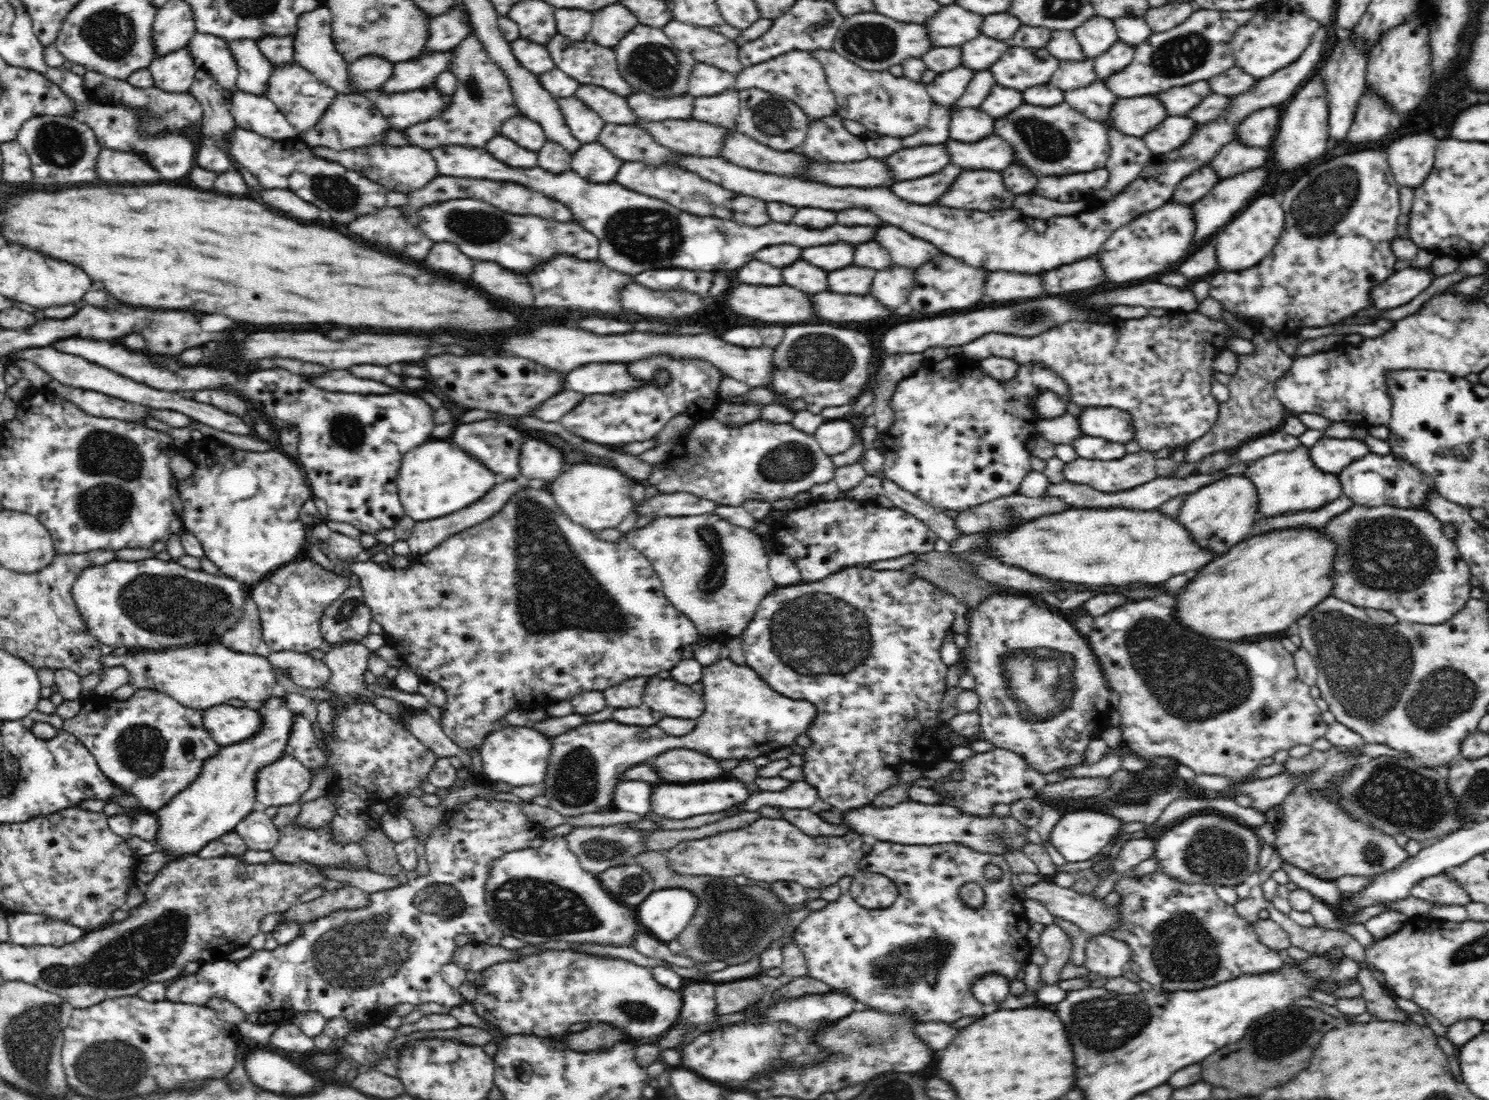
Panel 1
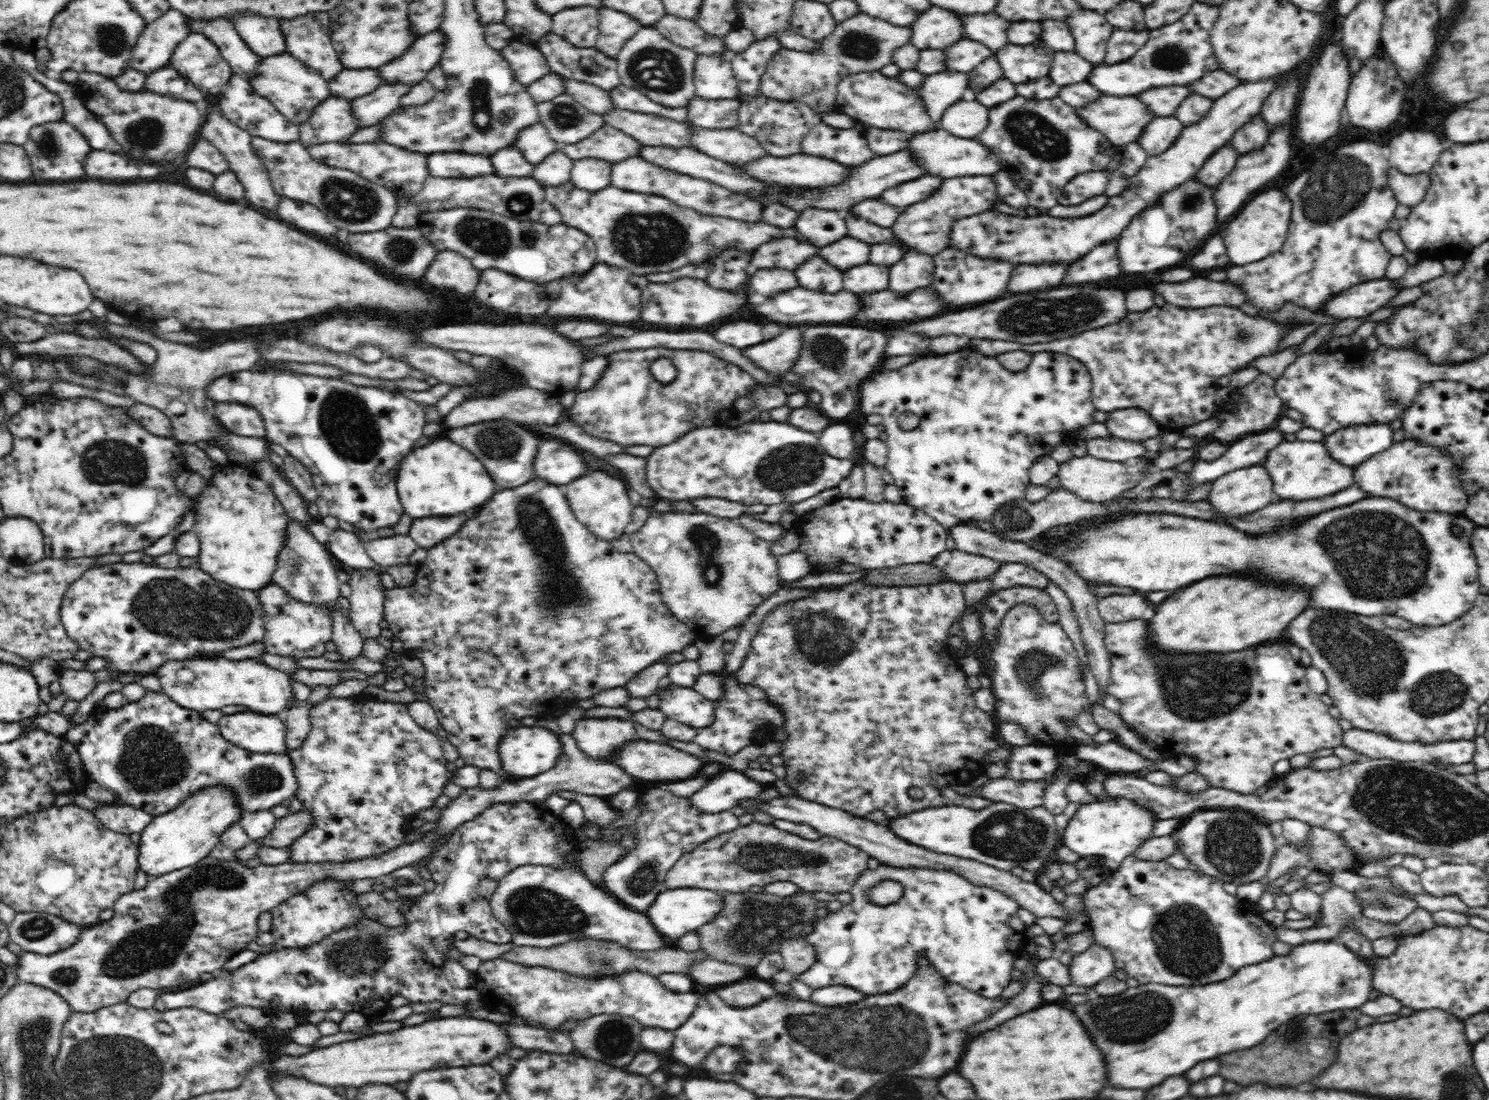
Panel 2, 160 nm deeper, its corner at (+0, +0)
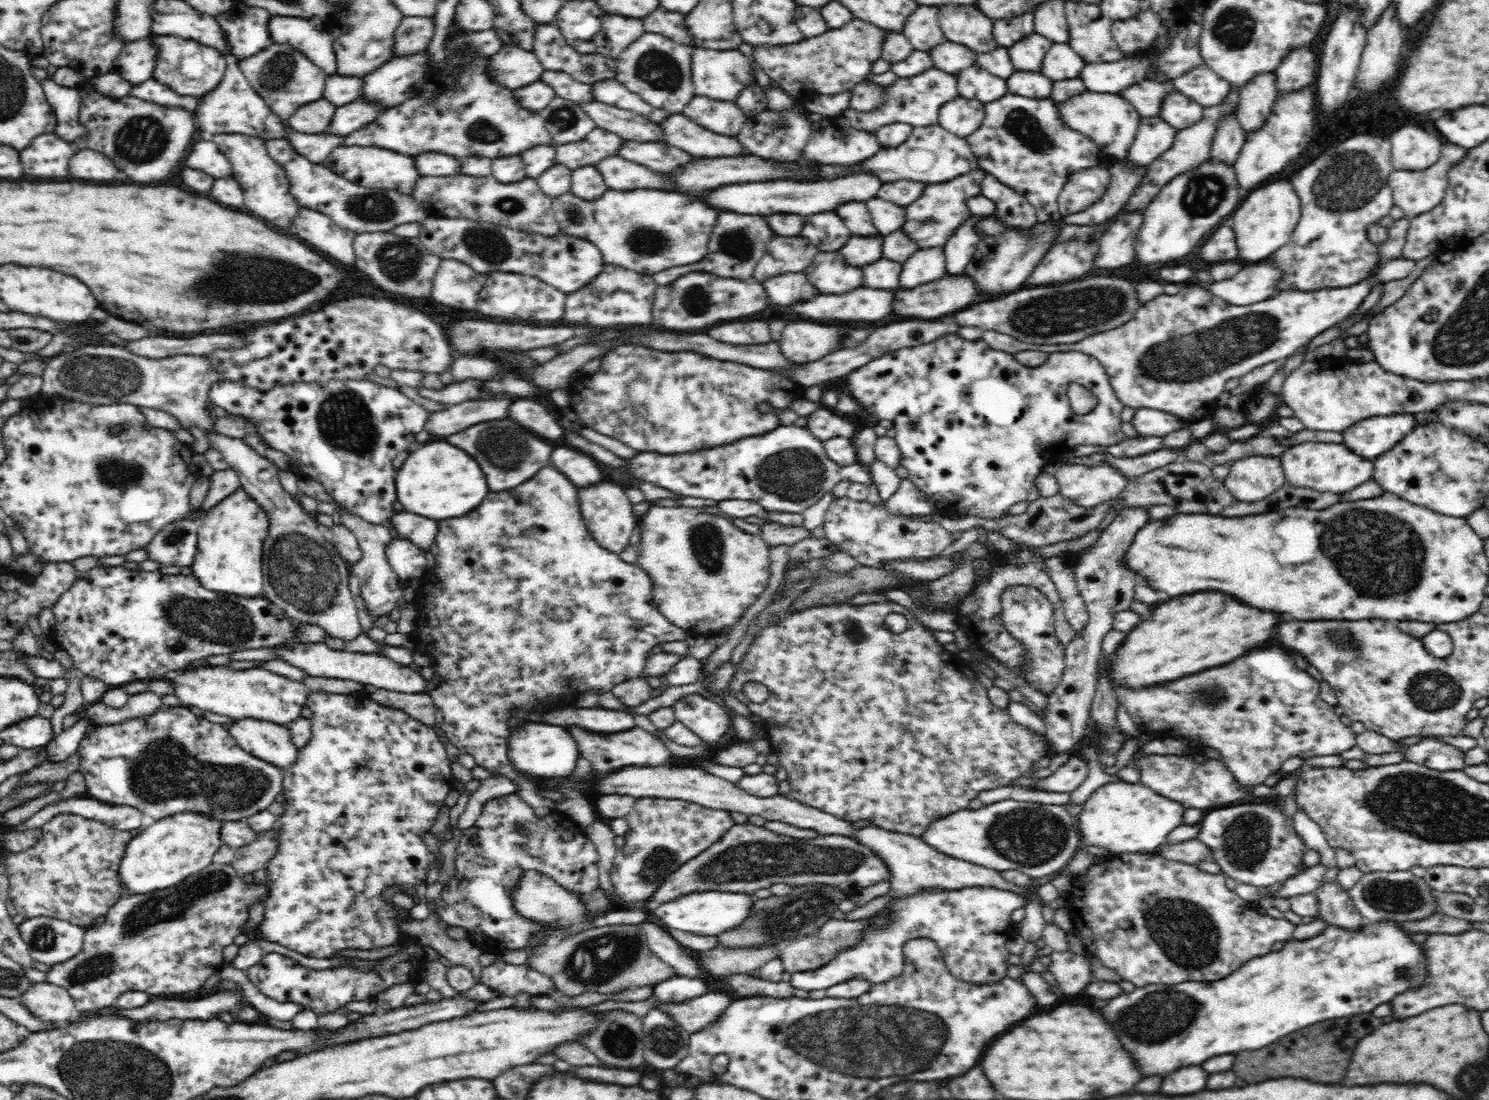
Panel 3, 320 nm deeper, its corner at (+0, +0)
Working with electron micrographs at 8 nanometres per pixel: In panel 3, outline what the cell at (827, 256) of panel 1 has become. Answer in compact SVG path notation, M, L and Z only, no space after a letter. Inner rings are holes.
M852 236L838 252L852 266L866 266L883 257L882 244L882 236Z

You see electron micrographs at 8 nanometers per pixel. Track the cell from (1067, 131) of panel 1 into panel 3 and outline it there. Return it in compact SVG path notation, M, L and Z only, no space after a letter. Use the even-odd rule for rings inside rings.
M1008 92L983 105L985 114L980 128L965 137L976 154L978 168L1023 194L1035 208L1039 222L1062 220L1058 196L1070 174L1090 167L1106 169L1114 161L1097 149L1091 138L1064 125L1056 102L1050 98L1036 100Z

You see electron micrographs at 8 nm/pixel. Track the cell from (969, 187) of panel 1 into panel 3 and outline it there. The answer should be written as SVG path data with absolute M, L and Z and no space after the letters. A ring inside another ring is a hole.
M979 168L950 182L926 186L924 194L916 202L912 202L912 206L906 208L906 224L902 230L920 246L920 249L944 246L952 232L970 216L970 209L964 206L964 202L972 196L980 195L981 184L986 175L987 173Z

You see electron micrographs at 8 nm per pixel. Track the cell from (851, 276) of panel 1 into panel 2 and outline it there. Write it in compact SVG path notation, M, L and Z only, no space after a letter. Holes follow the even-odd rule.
M864 264L856 266L844 272L844 288L856 294L862 292L880 292L888 290L888 280L890 280L890 268L888 266L878 266L878 264Z

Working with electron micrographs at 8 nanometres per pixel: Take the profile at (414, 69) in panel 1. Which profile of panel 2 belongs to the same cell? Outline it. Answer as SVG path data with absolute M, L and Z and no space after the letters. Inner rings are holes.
M383 84L374 92L350 101L350 113L360 128L378 125L401 106L401 98L410 89L410 86L404 84Z

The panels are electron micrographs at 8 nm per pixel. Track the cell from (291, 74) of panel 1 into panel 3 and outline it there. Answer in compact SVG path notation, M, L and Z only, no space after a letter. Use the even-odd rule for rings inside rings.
M273 42L268 48L238 63L251 87L283 120L292 116L300 106L322 99L328 75L293 46Z

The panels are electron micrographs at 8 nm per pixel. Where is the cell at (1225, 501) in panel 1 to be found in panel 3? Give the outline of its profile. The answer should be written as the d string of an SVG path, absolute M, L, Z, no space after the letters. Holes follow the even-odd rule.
M1257 455L1231 465L1232 468L1223 482L1238 501L1262 501L1287 484L1281 459Z

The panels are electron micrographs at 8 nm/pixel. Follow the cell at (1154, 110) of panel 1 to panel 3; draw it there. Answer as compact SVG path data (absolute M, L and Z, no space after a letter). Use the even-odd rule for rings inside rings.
M1084 92L1080 96L1074 96L1066 102L1056 102L1056 109L1060 113L1060 120L1068 128L1078 130L1078 132L1090 136L1096 143L1096 148L1102 153L1106 153L1114 160L1124 160L1128 153L1128 148L1138 132L1141 116L1136 114L1134 106L1126 102L1124 98L1116 94L1094 94L1094 92Z

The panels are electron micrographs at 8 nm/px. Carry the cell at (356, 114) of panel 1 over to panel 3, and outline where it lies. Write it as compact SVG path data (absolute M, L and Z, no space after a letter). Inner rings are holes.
M322 98L300 106L286 121L298 132L320 135L320 130L326 130L326 126L330 124L334 110L336 107Z

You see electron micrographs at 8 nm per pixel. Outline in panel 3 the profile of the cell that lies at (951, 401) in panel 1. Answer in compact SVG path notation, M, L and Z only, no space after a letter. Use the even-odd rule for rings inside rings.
M944 334L944 338L940 336L940 338L936 338L932 342L918 346L908 346L900 348L900 350L894 350L894 352L888 352L888 354L882 354L880 358L874 358L868 364L852 370L850 374L846 375L846 378L846 390L855 397L861 406L865 406L867 411L874 416L877 414L882 421L889 420L894 423L894 428L896 429L895 440L902 454L902 467L909 472L907 478L922 490L922 493L928 497L930 503L936 505L938 512L951 517L964 516L964 514L975 515L980 518L1003 516L1004 510L1008 510L1010 506L1028 498L1037 474L1045 466L1059 461L1064 452L1073 450L1075 446L1080 445L1110 448L1110 446L1118 445L1120 442L1129 439L1124 435L1124 423L1120 417L1122 409L1126 406L1116 396L1116 391L1110 384L1106 369L1093 356L1078 351L1049 353L1049 359L1042 366L1030 367L1020 362L1014 354L990 348L984 340L970 342L970 340L964 340L964 338L956 336L956 334ZM1070 383L1080 384L1080 386L1088 388L1096 396L1098 406L1092 412L1080 415L1072 410L1067 393Z

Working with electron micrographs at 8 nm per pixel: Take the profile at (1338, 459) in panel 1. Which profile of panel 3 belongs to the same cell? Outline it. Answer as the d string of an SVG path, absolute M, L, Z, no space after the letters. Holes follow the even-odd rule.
M1390 414L1364 419L1344 432L1343 444L1352 452L1376 460L1418 426L1414 414Z

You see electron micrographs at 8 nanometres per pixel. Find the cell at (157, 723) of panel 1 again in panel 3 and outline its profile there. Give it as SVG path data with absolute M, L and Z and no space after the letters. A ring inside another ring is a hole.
M164 706L162 710L159 710L157 713L154 713L149 717L127 720L126 722L115 725L96 726L90 737L81 739L77 751L80 753L81 758L79 771L84 775L87 791L94 799L110 803L111 805L128 805L137 808L142 814L147 814L156 821L183 812L194 812L208 815L208 817L214 817L222 822L239 821L247 819L257 812L266 810L266 808L274 802L276 795L283 792L283 770L280 770L278 767L268 762L264 762L263 760L248 754L245 750L242 750L237 745L234 737L220 723L209 722L203 717L197 717L183 706L176 706L176 708Z

